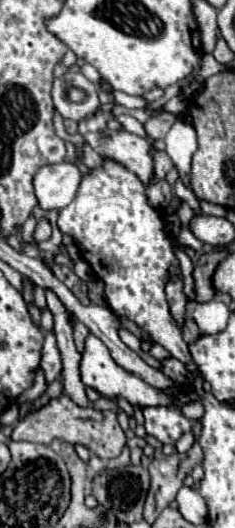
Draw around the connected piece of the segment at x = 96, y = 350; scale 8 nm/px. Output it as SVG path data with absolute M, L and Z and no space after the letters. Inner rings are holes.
M89 335L85 339L85 353L83 353L83 361L81 361L81 379L85 385L97 389L103 397L125 397L131 405L139 405L139 407L145 407L145 405L167 405L171 399L157 391L155 387L147 385L141 377L121 369L109 355L109 349L105 347L105 343L95 337L95 335Z

